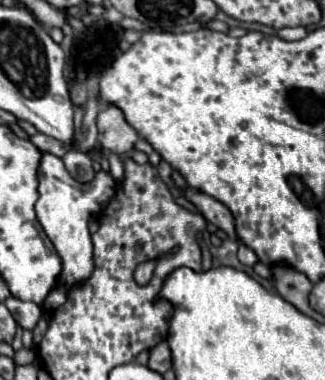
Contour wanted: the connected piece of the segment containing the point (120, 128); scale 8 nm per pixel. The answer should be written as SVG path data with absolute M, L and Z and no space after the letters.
M107 105L99 111L97 129L101 145L117 155L129 153L139 139L137 131L125 121L125 115L117 105Z

